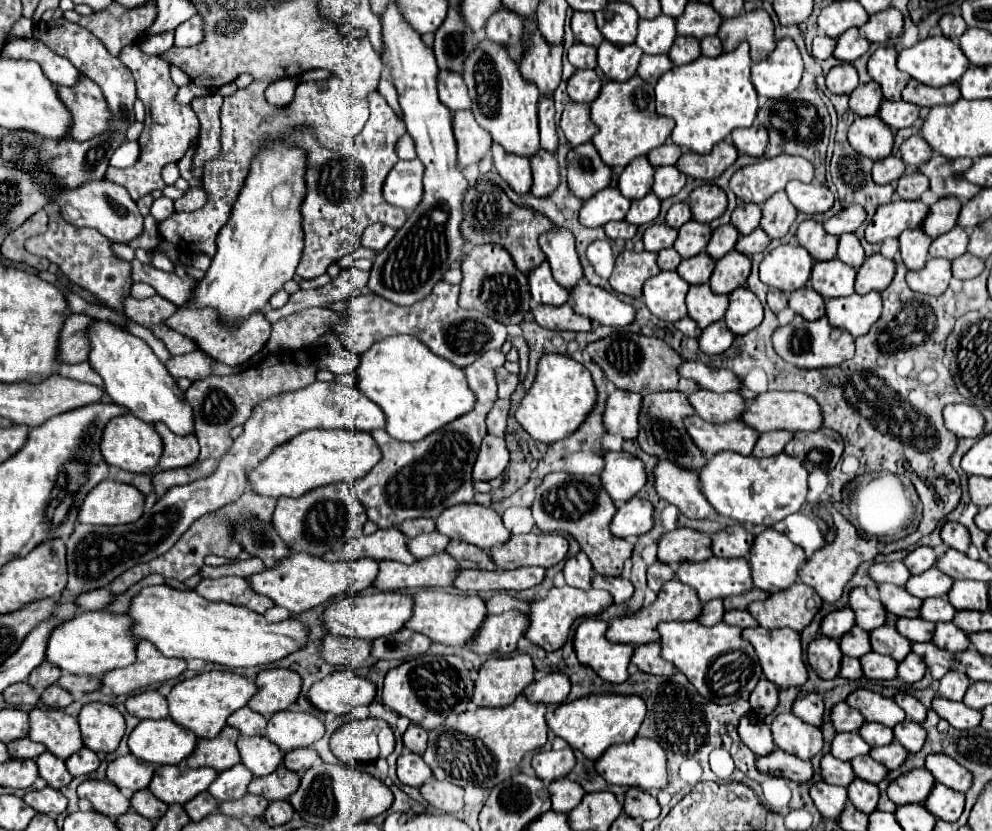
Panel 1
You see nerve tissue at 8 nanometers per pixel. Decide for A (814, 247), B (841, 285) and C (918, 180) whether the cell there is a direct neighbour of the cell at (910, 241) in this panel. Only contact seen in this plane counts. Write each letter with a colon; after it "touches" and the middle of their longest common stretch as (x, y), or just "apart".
A: apart
B: apart
C: apart

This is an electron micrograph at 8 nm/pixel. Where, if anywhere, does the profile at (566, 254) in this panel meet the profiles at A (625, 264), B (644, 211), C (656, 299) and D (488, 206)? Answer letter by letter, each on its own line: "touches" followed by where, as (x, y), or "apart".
A: apart
B: apart
C: apart
D: touches (539, 243)

